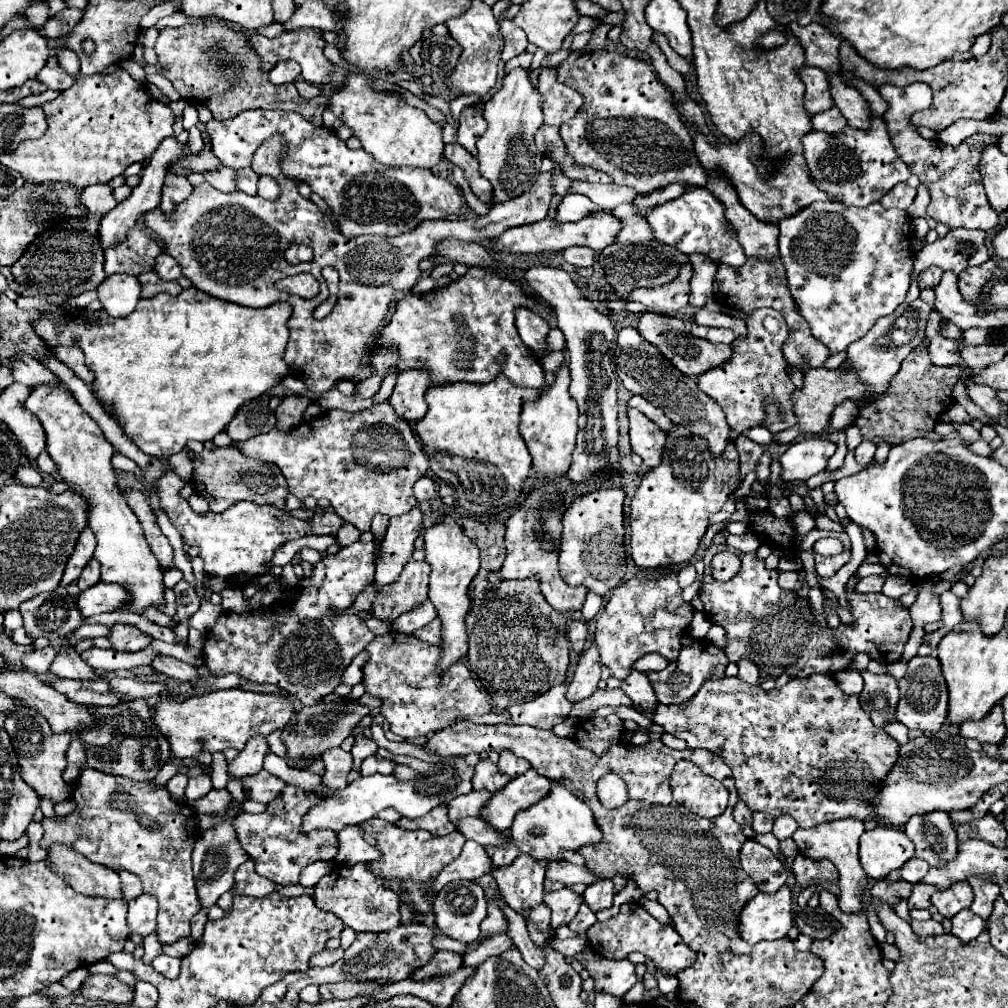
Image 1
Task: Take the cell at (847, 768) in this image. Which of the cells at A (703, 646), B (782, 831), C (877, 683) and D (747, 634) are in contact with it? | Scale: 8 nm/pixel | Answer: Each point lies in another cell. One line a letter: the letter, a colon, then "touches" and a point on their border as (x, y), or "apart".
A: touches (692, 696)
B: touches (791, 816)
C: touches (867, 714)
D: touches (812, 675)

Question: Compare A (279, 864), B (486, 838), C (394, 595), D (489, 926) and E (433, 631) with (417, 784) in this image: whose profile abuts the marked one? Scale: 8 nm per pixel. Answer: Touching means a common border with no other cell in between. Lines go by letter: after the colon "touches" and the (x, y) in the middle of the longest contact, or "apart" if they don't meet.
A: touches (314, 828)
B: apart
C: apart
D: apart
E: apart

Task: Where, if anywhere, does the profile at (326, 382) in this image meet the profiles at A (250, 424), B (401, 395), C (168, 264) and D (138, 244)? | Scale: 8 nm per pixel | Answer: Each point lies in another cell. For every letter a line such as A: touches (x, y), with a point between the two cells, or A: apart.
A: apart
B: apart
C: touches (175, 260)
D: touches (149, 230)

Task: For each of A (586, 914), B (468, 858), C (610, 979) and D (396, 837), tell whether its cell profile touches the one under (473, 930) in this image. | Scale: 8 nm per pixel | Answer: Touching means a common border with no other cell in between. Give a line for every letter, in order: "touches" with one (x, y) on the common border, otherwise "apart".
A: apart
B: touches (454, 880)
C: apart
D: touches (432, 903)

